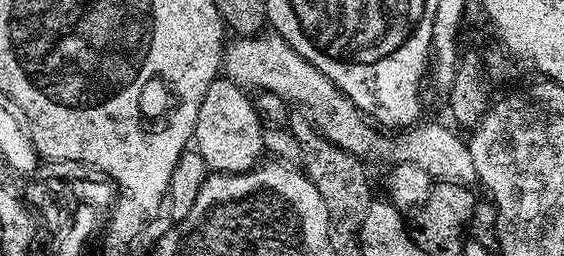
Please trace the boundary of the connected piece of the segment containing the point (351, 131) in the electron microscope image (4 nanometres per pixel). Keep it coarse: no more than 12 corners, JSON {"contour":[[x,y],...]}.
{"contour":[[280,34],[233,37],[222,70],[299,108],[356,158],[477,185],[463,137],[427,121],[377,129]]}

